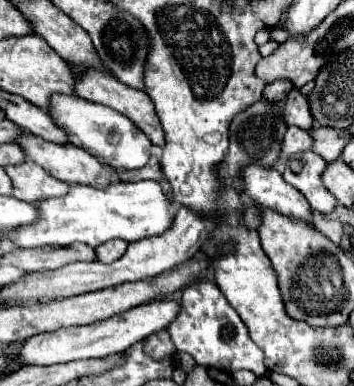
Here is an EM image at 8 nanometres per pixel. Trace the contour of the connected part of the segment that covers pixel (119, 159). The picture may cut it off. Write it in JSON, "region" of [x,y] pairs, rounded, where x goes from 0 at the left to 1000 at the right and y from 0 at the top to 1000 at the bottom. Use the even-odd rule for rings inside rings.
{"region":[[[147,249],[141,295],[158,311],[158,321],[186,332],[192,358],[209,378],[226,378],[243,394],[266,399],[282,420],[299,420],[322,435],[373,440],[373,435],[407,435],[424,409],[429,373],[418,352],[407,352],[407,342],[384,342],[390,337],[384,321],[316,280],[254,269],[226,249]]]}

